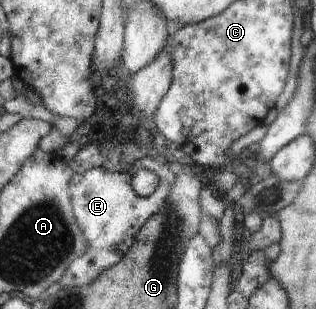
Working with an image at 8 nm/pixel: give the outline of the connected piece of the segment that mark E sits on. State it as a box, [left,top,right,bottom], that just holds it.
[62,159,174,287]

